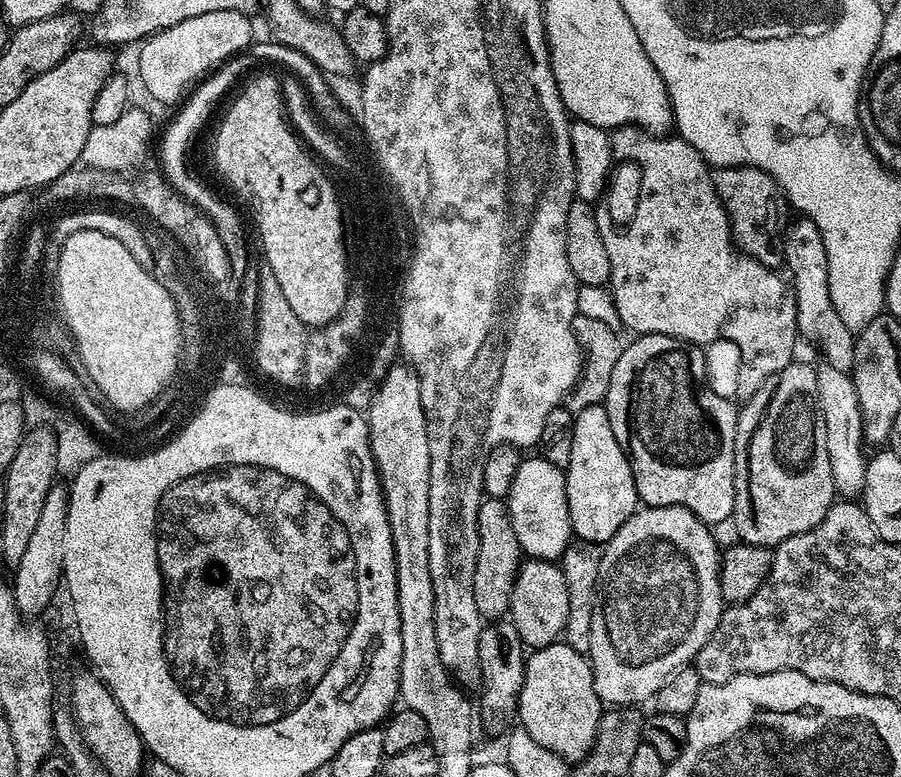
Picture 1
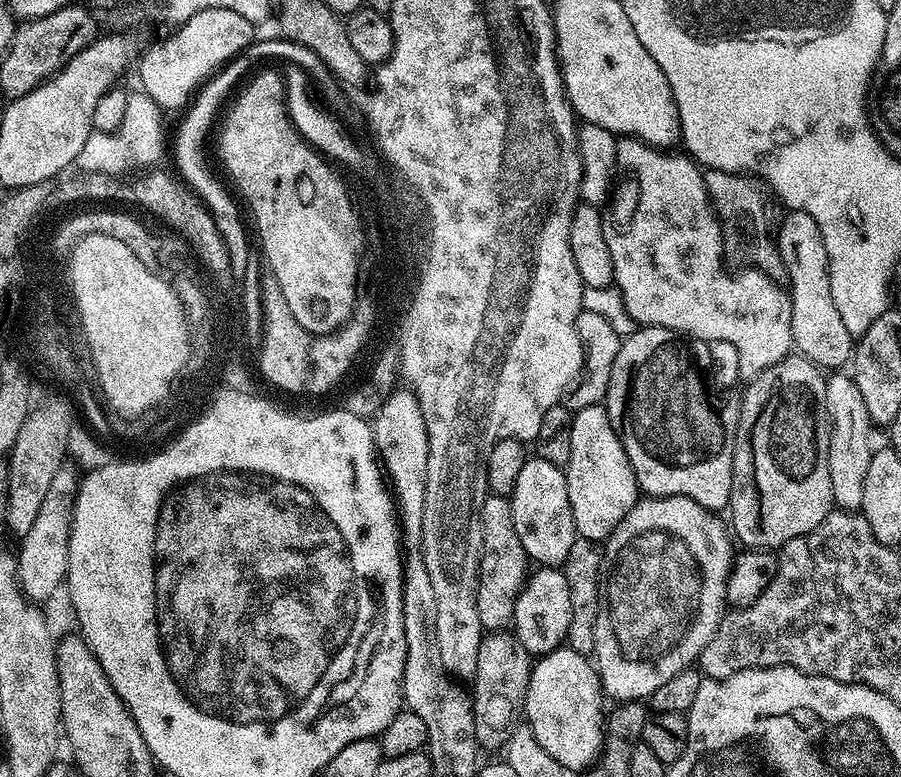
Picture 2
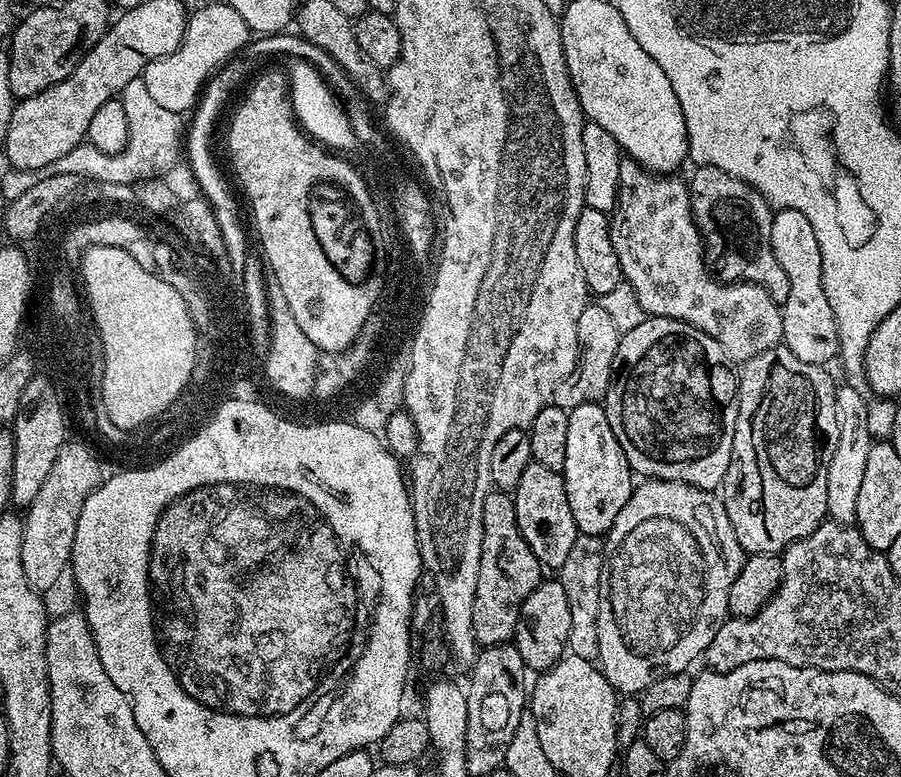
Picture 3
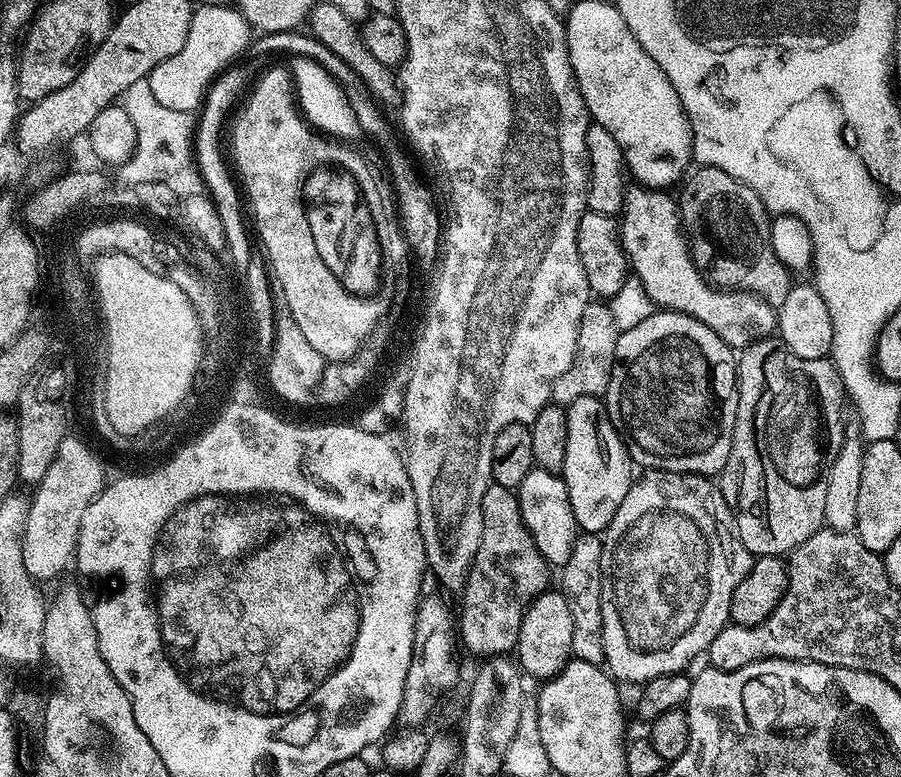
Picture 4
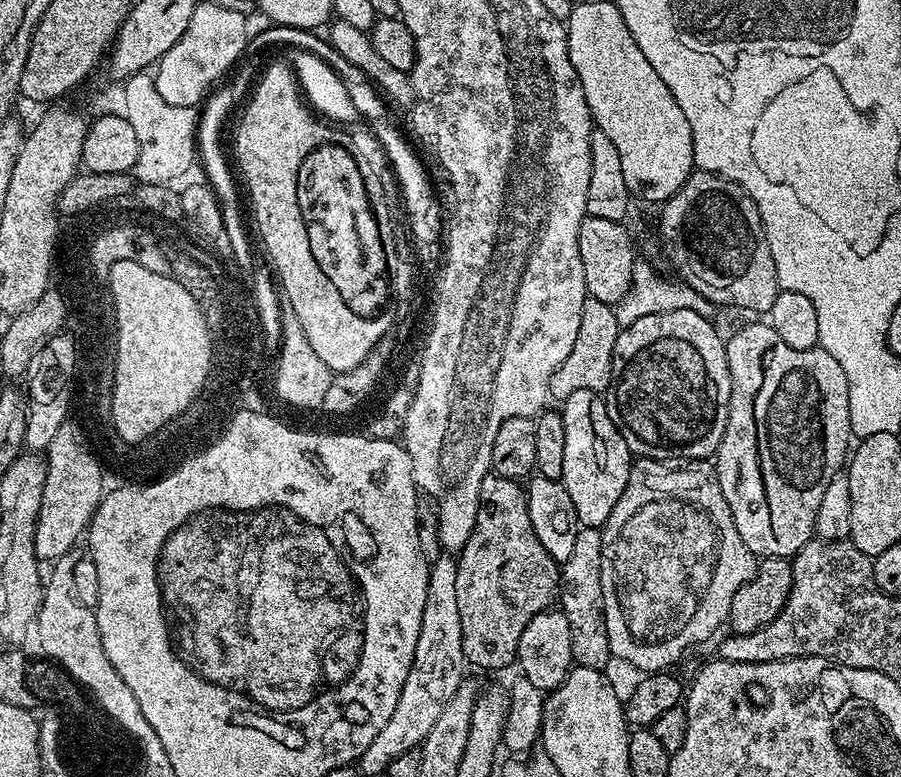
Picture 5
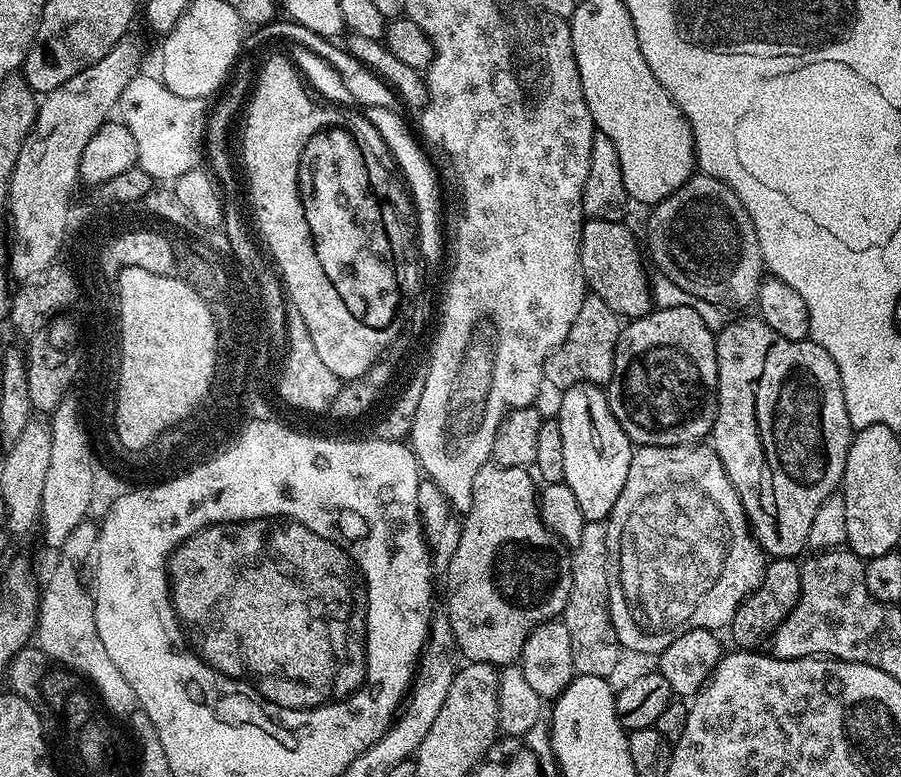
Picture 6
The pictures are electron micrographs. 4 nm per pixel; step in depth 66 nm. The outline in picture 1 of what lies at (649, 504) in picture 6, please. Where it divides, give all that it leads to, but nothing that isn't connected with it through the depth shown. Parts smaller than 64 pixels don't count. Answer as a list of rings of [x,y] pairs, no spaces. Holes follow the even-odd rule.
[[[658,504],[641,507],[622,525],[618,534],[614,534],[614,538],[608,540],[600,567],[600,587],[596,597],[594,622],[590,622],[590,650],[586,654],[592,666],[594,690],[605,705],[640,706],[643,700],[644,703],[651,701],[658,686],[662,686],[662,682],[666,682],[666,678],[670,678],[670,674],[674,674],[674,670],[691,665],[696,659],[698,650],[702,650],[702,646],[706,646],[710,634],[714,634],[714,630],[724,613],[726,601],[720,585],[722,548],[721,545],[716,545],[712,532],[713,529],[705,524],[691,508],[686,508],[682,504]]]

